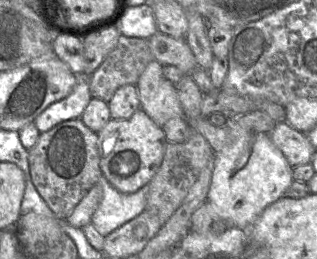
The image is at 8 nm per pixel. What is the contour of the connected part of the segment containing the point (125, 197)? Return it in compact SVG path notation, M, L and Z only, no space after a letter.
M104 175L101 176L97 184L101 186L103 195L98 208L92 216L91 223L102 236L106 237L123 224L136 218L146 209L148 184L133 193L123 193L119 191L105 178Z

